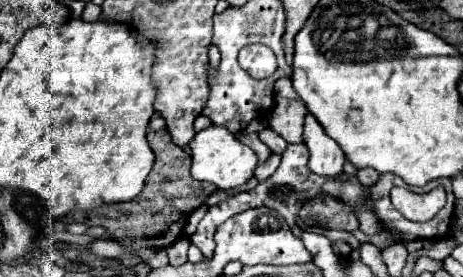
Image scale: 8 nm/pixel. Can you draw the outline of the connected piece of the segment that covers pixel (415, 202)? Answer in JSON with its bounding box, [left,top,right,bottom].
[391,187,445,221]

